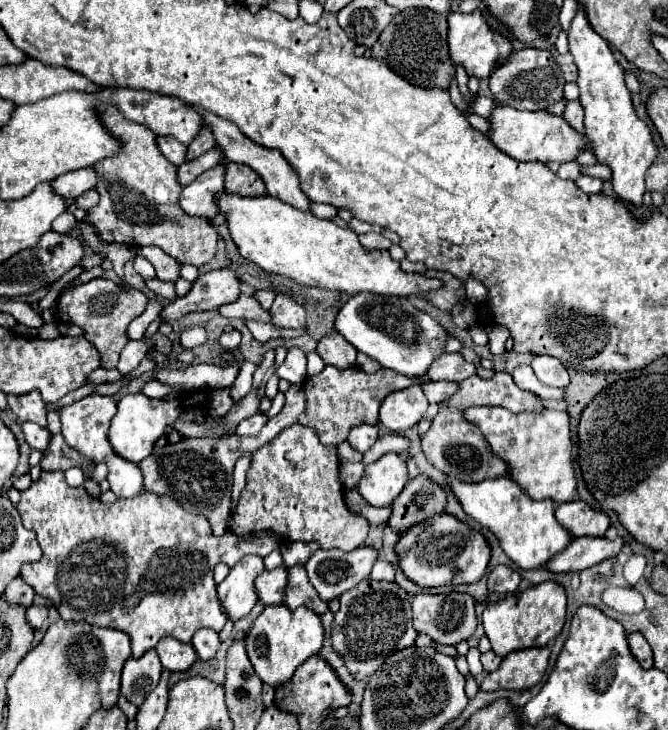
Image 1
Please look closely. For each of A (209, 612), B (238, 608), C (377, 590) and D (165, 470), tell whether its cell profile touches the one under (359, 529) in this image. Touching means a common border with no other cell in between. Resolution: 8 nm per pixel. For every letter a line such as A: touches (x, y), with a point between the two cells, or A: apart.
A: touches (255, 532)
B: apart
C: apart
D: touches (275, 436)

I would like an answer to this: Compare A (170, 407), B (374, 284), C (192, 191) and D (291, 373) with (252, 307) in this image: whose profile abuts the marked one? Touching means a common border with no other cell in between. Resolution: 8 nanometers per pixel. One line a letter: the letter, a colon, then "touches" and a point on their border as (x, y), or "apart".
A: apart
B: apart
C: apart
D: apart

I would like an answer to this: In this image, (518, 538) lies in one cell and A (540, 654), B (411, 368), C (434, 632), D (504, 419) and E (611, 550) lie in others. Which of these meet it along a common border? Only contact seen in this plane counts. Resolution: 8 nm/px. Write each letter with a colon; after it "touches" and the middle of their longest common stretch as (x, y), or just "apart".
A: apart
B: apart
C: apart
D: touches (528, 493)
E: touches (561, 552)

